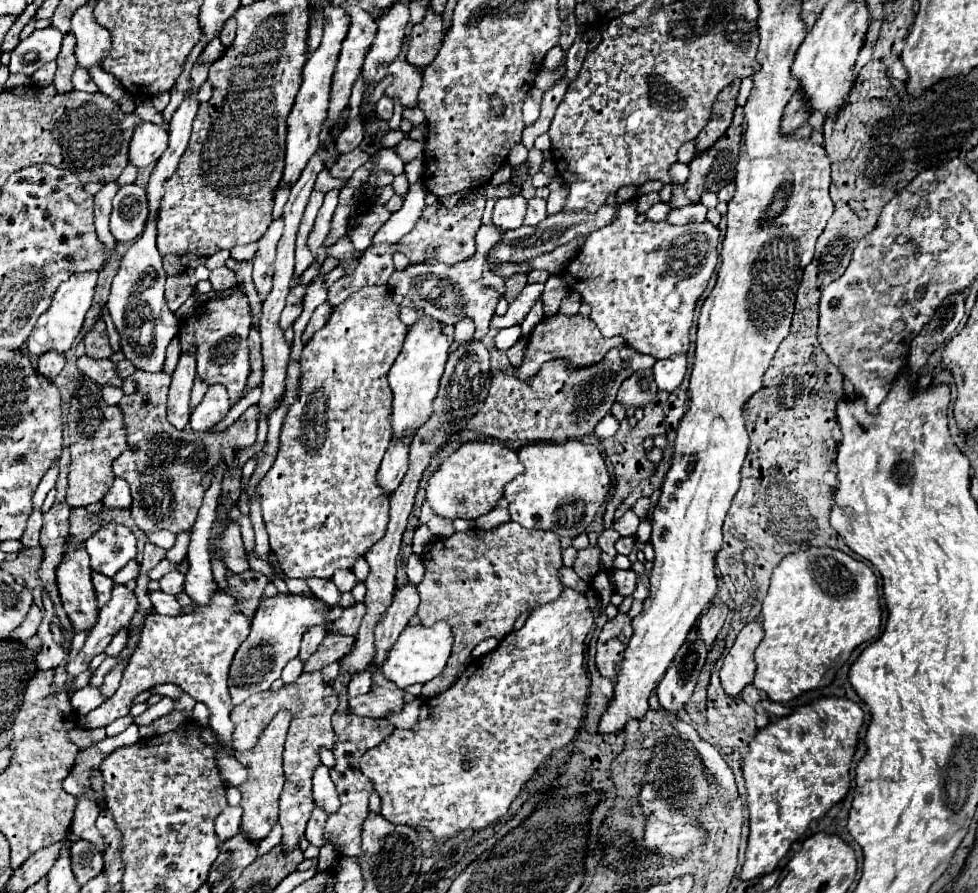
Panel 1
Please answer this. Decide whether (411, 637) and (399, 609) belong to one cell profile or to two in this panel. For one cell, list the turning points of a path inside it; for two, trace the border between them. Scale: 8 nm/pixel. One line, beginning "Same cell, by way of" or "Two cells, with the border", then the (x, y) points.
Two cells, with the border (381, 667), (390, 648), (396, 643), (398, 636), (407, 626)

